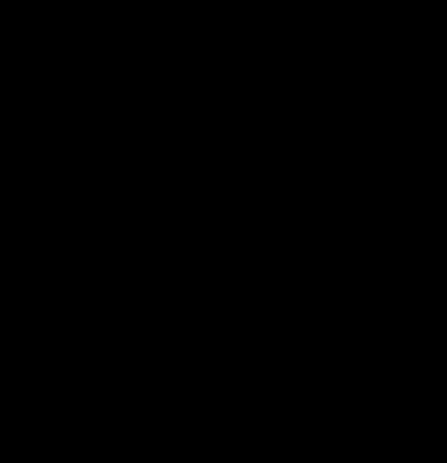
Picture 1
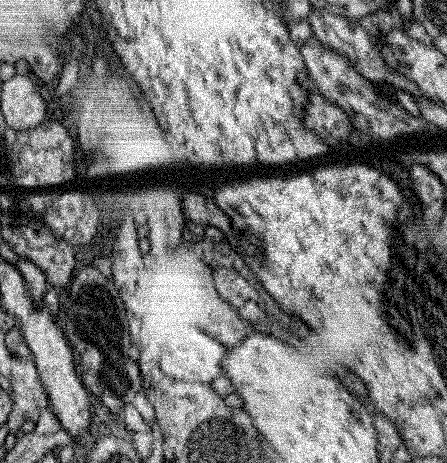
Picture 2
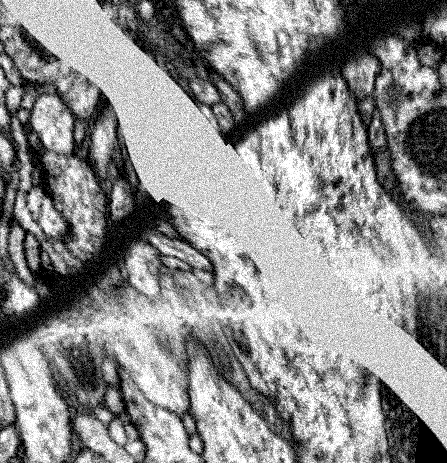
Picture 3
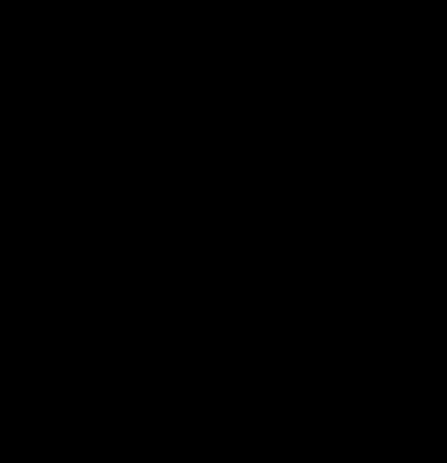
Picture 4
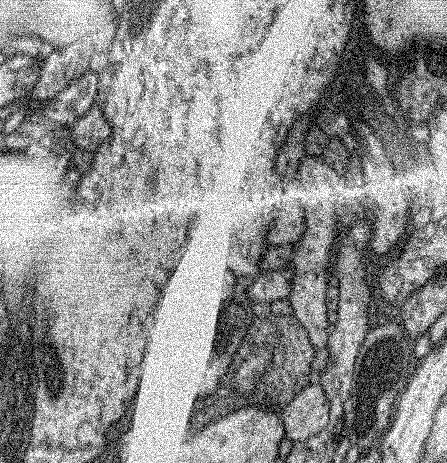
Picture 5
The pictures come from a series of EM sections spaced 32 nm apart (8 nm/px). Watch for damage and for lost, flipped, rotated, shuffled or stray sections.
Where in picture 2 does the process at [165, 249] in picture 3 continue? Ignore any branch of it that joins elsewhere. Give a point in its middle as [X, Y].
[201, 210]

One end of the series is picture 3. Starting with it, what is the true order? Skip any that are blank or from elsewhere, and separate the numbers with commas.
3, 5, 2

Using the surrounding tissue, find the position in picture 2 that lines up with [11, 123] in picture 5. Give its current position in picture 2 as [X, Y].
[413, 108]

